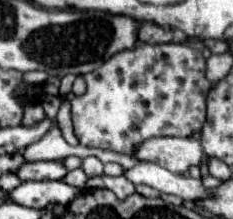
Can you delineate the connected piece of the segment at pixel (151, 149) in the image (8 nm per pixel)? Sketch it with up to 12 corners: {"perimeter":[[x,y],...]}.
{"perimeter":[[193,137],[147,139],[135,151],[175,175],[207,159]]}

